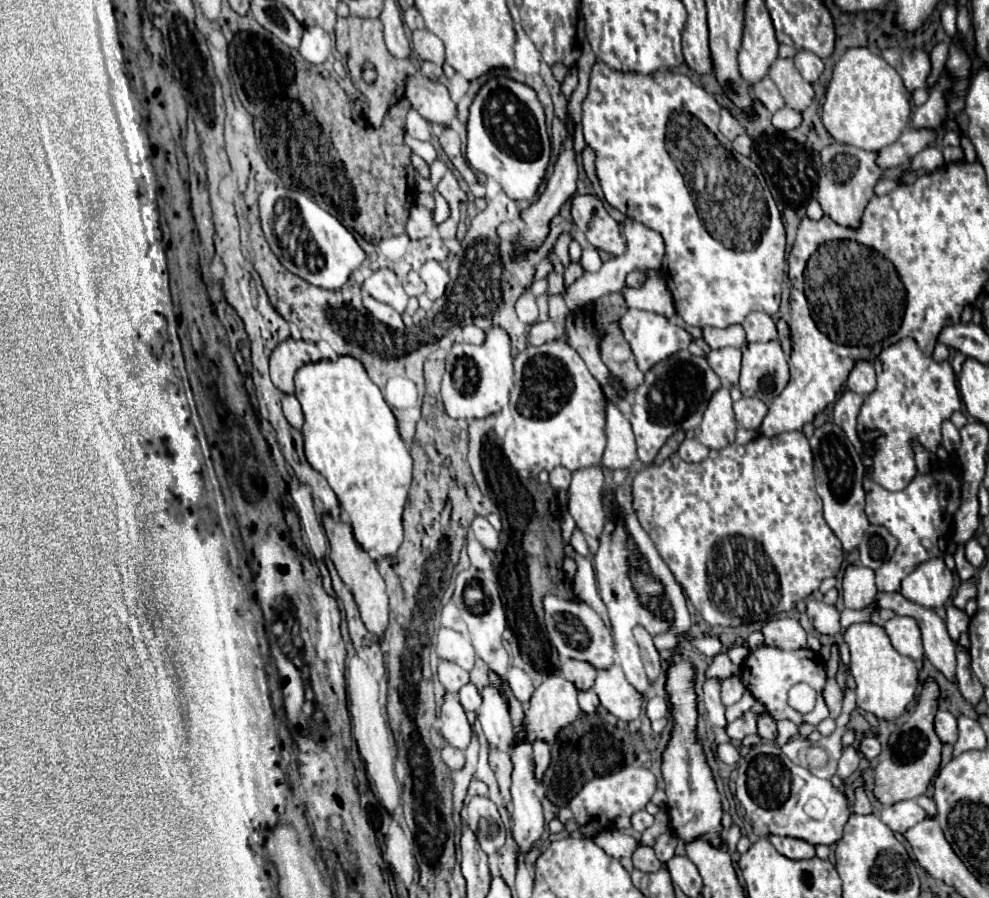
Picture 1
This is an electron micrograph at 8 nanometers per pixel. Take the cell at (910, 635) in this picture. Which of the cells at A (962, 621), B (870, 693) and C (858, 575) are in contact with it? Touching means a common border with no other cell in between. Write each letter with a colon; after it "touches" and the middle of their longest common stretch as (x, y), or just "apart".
A: apart
B: touches (895, 648)
C: apart

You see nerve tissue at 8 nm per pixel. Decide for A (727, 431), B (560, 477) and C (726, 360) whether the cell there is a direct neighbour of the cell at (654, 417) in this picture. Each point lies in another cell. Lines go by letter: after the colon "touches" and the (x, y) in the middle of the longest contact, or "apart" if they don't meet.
A: touches (706, 406)
B: apart
C: touches (713, 371)

